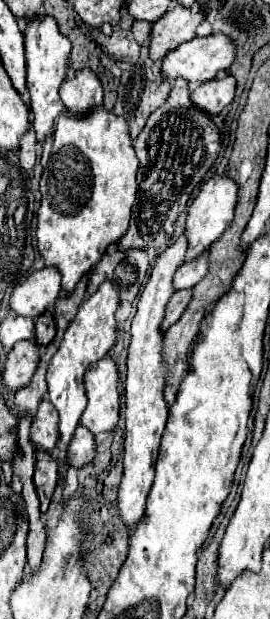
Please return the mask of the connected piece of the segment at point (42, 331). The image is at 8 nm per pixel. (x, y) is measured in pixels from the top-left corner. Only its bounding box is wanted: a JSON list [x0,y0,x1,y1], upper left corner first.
[35,313,55,345]

